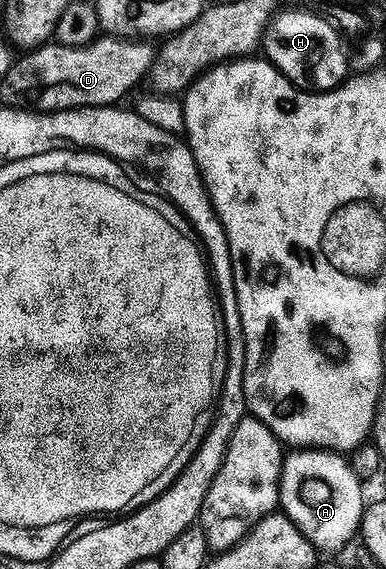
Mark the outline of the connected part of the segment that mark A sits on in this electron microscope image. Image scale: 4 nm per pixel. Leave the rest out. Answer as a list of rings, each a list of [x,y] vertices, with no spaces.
[[[297,450],[294,453],[294,456],[293,453],[286,455],[285,468],[281,472],[280,511],[311,541],[314,548],[322,553],[337,552],[353,539],[356,541],[361,531],[361,520],[367,507],[365,492],[361,489],[364,488],[363,481],[353,473],[348,459],[332,450]]]

